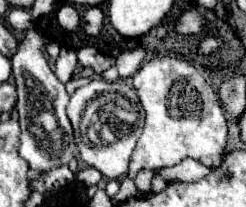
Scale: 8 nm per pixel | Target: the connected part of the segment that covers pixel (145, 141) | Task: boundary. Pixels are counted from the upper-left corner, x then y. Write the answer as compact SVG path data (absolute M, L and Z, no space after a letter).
M174 57L150 59L136 73L134 89L144 107L146 123L128 167L130 179L142 169L172 167L186 157L208 167L218 163L226 147L226 117L216 93L192 63Z

